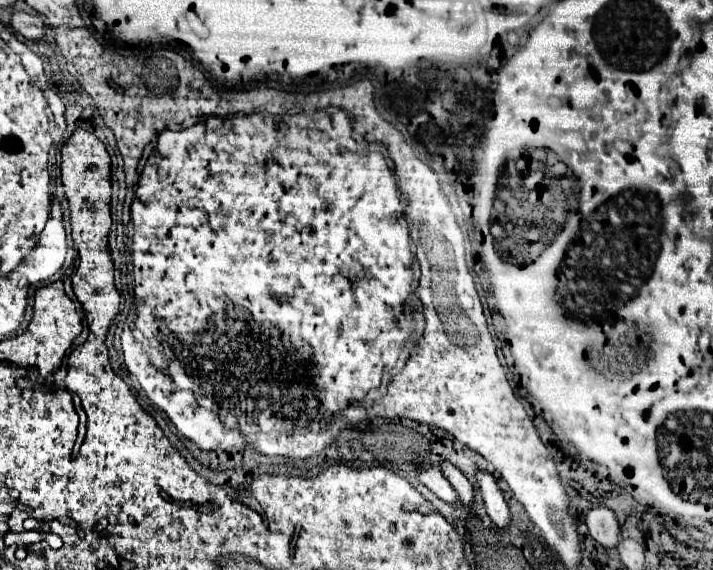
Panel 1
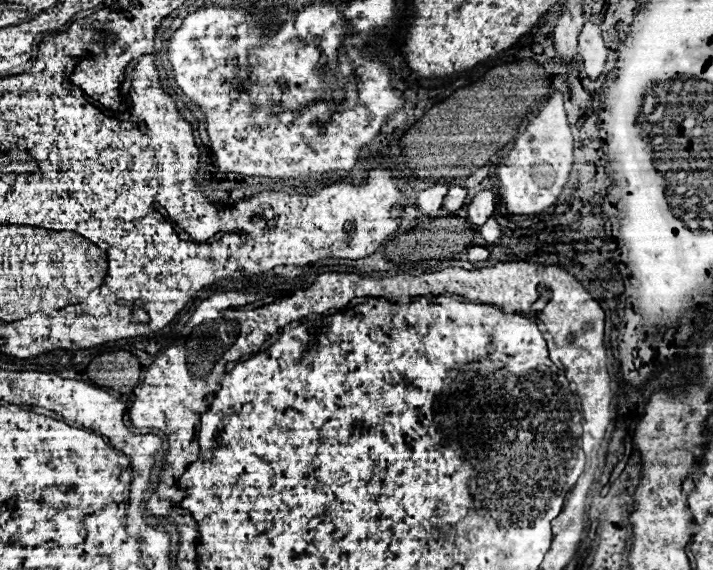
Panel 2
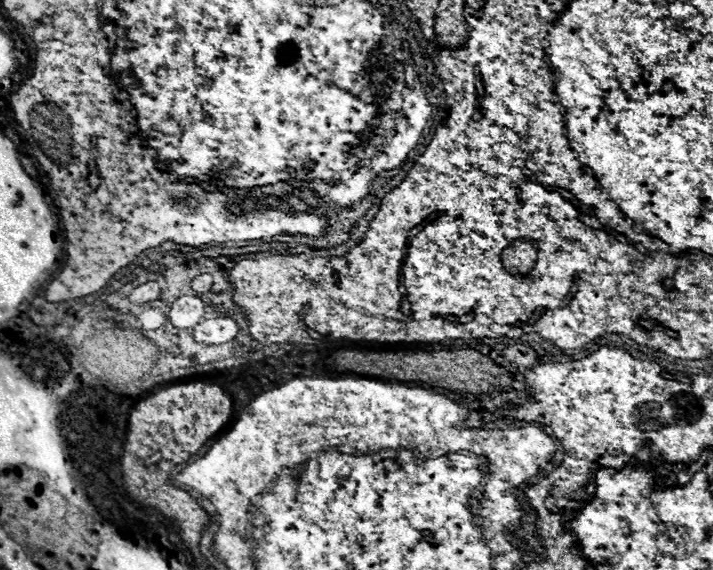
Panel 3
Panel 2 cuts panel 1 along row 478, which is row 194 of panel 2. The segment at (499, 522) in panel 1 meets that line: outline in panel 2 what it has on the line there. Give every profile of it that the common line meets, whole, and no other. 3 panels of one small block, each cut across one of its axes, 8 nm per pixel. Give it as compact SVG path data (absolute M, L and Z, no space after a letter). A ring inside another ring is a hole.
M492 190L478 192L468 204L468 220L476 226L482 226L494 214L494 204L496 204L496 194Z

